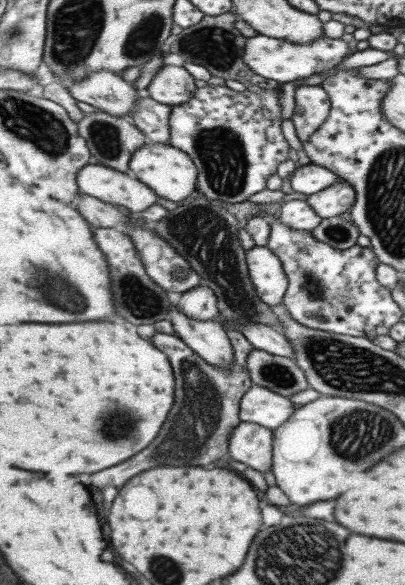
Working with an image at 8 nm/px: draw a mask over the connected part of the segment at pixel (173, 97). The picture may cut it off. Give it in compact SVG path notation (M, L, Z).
M164 64L148 87L148 94L164 105L180 105L193 97L195 78L183 66Z

